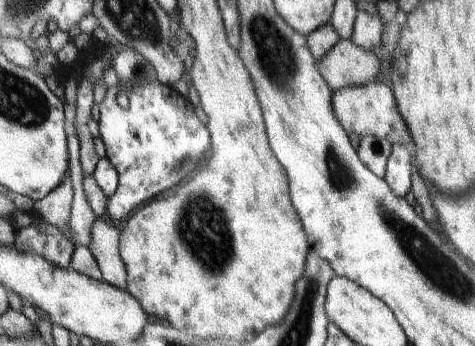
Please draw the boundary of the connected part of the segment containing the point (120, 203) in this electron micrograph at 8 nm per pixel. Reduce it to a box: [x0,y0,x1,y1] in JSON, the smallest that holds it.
[98,79,211,221]

